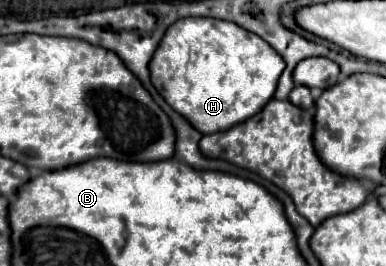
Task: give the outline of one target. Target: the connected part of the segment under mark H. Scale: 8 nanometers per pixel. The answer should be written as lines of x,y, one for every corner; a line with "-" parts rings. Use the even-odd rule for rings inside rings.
186,17
170,25
152,55
152,85
164,101
202,135
228,131
256,115
272,97
284,59
260,37
232,25
204,17

